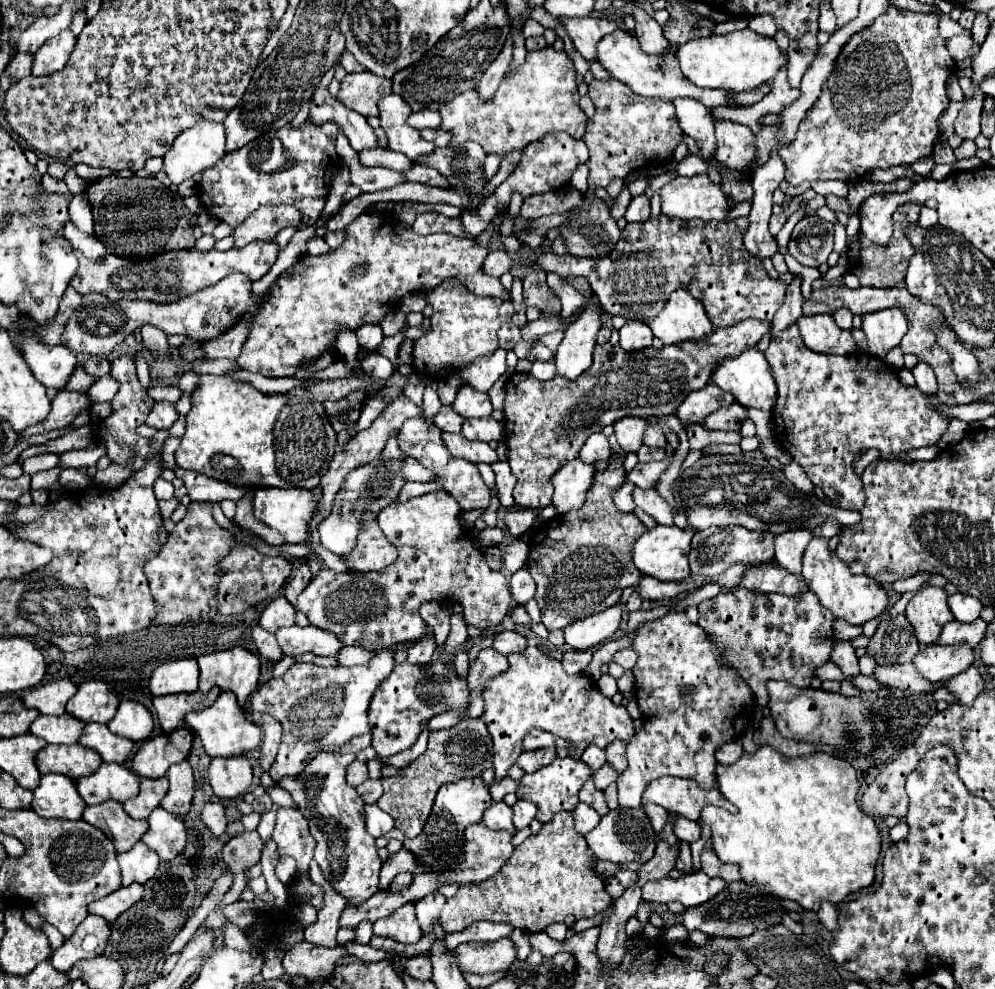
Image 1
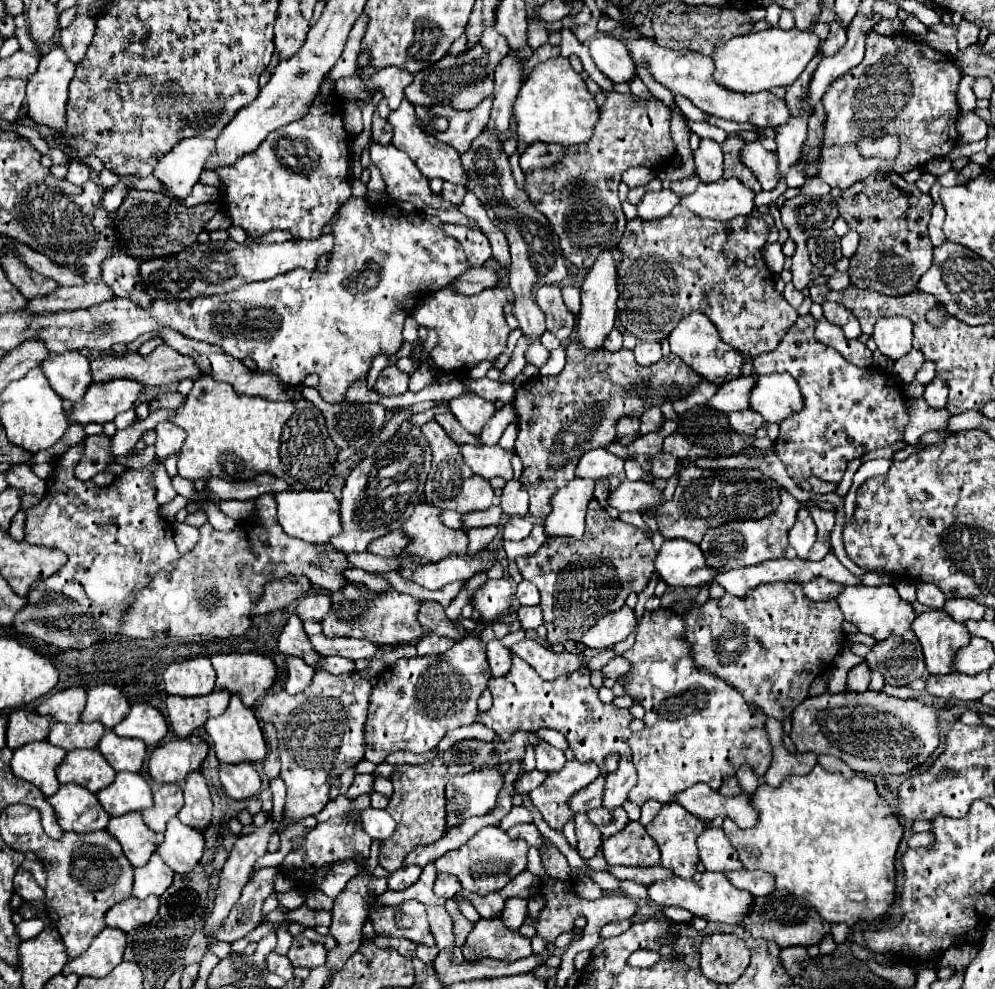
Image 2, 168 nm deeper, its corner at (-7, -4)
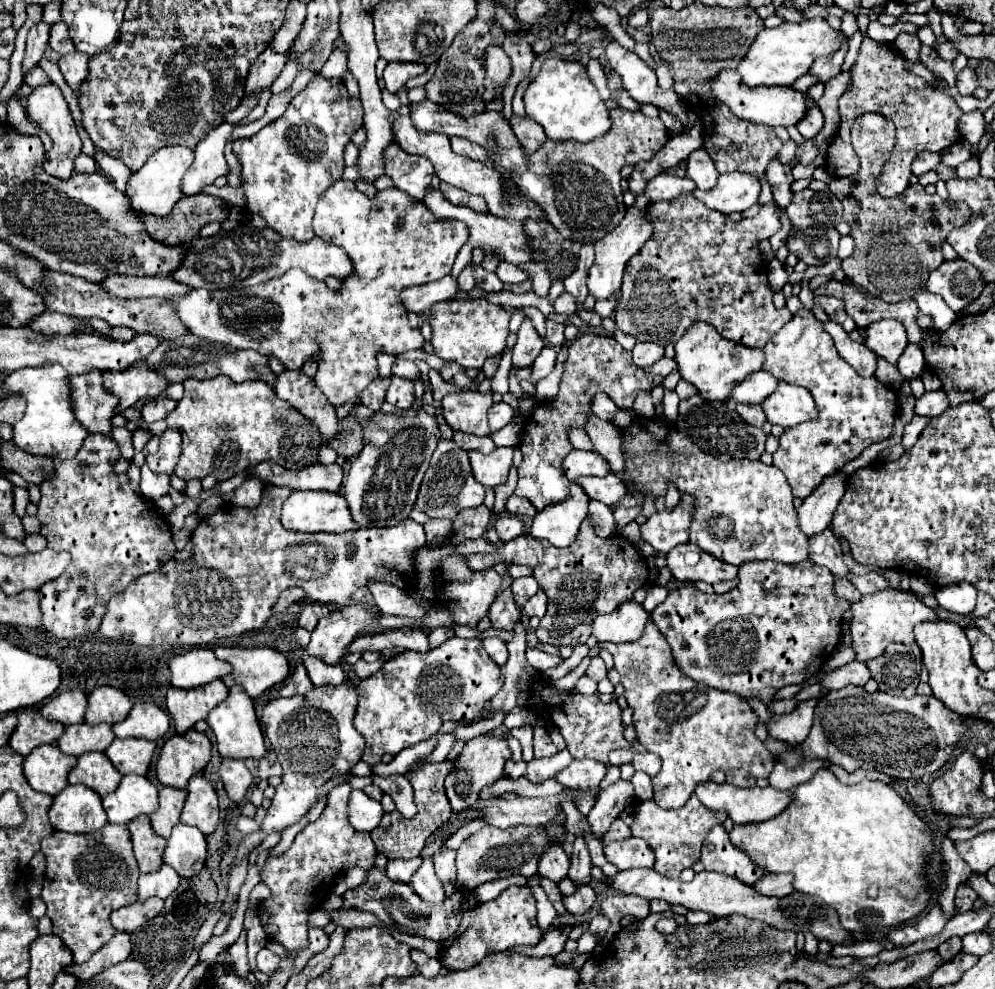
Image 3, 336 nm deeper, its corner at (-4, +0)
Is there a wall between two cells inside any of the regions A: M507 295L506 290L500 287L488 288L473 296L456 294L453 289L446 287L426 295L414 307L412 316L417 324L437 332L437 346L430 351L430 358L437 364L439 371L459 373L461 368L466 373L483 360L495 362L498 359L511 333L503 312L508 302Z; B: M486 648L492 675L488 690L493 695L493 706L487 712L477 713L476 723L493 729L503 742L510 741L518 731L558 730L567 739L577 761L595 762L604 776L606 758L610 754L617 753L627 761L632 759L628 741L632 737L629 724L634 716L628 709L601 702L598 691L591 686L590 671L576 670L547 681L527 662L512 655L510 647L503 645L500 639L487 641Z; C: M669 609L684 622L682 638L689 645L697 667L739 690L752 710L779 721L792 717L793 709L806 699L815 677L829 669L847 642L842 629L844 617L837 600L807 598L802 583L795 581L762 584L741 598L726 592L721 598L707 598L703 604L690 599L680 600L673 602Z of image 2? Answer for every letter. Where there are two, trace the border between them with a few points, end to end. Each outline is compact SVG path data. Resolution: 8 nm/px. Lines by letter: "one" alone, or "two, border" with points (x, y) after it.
A: one
B: two, border (512, 655), (510, 668), (502, 675), (492, 677)
C: one

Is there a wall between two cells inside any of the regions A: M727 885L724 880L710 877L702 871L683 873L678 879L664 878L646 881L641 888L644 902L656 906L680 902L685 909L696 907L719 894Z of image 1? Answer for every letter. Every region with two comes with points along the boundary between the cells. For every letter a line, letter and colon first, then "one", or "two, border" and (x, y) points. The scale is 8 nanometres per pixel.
A: one

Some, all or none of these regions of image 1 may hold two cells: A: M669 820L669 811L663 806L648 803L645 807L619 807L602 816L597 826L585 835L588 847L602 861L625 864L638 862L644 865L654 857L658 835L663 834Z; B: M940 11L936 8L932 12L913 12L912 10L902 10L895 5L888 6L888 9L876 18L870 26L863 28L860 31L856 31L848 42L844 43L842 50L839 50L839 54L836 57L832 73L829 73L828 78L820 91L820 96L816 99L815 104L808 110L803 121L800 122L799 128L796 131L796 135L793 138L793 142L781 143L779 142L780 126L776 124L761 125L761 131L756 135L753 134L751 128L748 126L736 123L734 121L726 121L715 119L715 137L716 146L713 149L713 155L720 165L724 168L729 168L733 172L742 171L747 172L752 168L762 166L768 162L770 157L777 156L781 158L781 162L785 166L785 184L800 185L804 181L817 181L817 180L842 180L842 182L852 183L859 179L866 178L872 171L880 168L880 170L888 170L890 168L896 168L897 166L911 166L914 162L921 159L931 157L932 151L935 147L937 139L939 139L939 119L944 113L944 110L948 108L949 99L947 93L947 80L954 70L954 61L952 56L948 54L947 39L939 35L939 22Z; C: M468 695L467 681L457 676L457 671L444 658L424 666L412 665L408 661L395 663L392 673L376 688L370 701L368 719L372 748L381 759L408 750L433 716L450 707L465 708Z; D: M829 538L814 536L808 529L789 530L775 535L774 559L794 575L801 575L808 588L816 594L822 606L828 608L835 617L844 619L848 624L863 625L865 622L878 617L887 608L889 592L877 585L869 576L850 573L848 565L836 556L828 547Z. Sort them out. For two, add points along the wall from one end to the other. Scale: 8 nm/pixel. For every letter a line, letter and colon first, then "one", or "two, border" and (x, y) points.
A: two, border (643, 807), (642, 809), (652, 826), (653, 832), (657, 836)
B: two, border (755, 135), (752, 149), (753, 167)
C: one
D: two, border (812, 534), (802, 553), (801, 574)

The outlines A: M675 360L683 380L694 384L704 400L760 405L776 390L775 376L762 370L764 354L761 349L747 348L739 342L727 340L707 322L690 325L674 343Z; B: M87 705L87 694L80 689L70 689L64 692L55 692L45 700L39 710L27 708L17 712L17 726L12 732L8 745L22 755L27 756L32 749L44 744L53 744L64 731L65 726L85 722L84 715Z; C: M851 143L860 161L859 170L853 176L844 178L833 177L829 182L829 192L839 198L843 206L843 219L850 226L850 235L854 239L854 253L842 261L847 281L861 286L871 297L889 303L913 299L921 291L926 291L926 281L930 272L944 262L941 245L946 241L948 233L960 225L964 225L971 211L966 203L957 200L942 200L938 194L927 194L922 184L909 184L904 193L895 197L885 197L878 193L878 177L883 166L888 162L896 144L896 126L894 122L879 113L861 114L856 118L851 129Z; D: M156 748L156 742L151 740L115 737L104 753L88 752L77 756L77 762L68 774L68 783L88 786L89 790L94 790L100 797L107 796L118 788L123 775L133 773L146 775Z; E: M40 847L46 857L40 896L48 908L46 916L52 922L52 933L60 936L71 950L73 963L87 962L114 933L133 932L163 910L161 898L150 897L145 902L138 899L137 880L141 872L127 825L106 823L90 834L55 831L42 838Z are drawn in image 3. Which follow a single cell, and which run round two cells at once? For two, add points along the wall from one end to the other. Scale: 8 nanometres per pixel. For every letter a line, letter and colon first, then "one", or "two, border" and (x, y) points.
A: two, border (761, 369), (752, 371), (738, 381), (730, 389), (727, 401)
B: two, border (38, 710), (44, 717), (55, 719), (64, 727)
C: one
D: two, border (104, 753), (112, 764), (122, 775)
E: two, border (138, 901), (123, 905), (109, 915), (111, 926), (116, 931)

